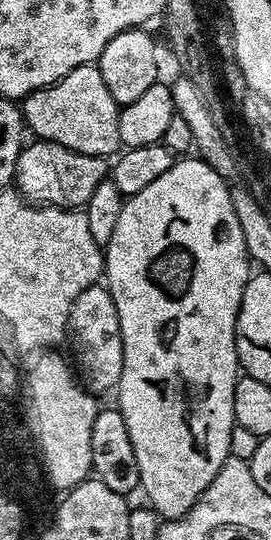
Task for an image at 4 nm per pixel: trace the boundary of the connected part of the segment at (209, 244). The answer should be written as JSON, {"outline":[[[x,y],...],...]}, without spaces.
{"outline":[[[187,156],[177,160],[173,168],[165,172],[165,176],[157,176],[157,180],[149,184],[149,188],[141,188],[141,192],[130,195],[124,201],[121,216],[117,219],[117,228],[113,228],[111,243],[105,248],[105,285],[117,304],[119,327],[123,333],[123,367],[117,387],[117,409],[125,420],[125,428],[129,428],[129,440],[133,440],[133,456],[137,456],[142,493],[147,493],[146,501],[155,513],[167,520],[187,514],[189,508],[193,508],[193,504],[205,492],[205,488],[209,488],[230,455],[229,436],[236,426],[233,416],[233,388],[236,378],[240,377],[241,367],[235,351],[235,321],[249,277],[249,257],[241,234],[241,225],[237,222],[232,201],[227,198],[227,187],[228,183],[200,157]]]}

